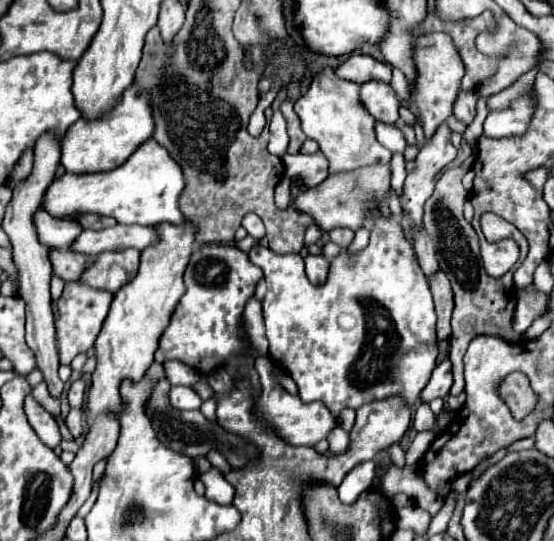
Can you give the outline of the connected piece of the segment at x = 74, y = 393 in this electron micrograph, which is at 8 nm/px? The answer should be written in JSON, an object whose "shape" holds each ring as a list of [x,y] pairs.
{"shape":[[[77,379],[77,381],[71,383],[69,393],[67,393],[67,399],[69,399],[71,409],[79,409],[81,411],[83,409],[83,403],[85,403],[85,383],[83,383],[83,379]]]}

